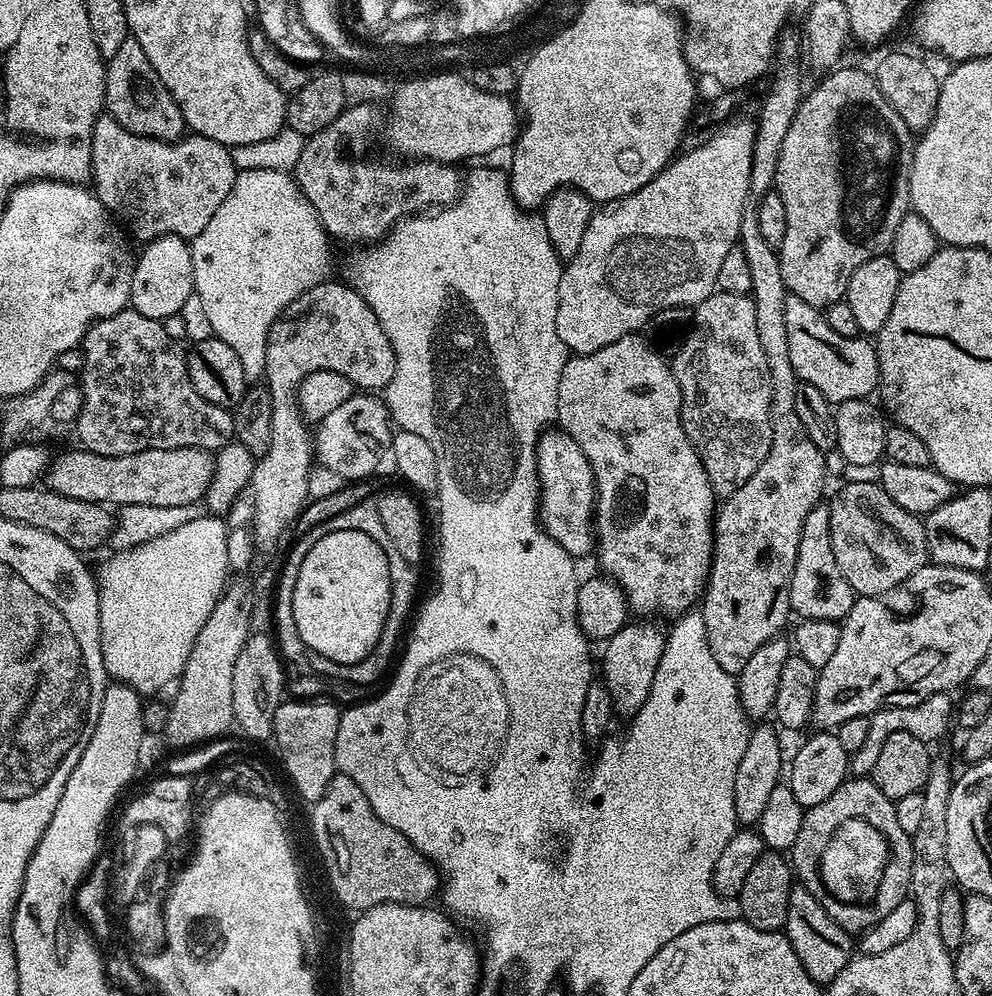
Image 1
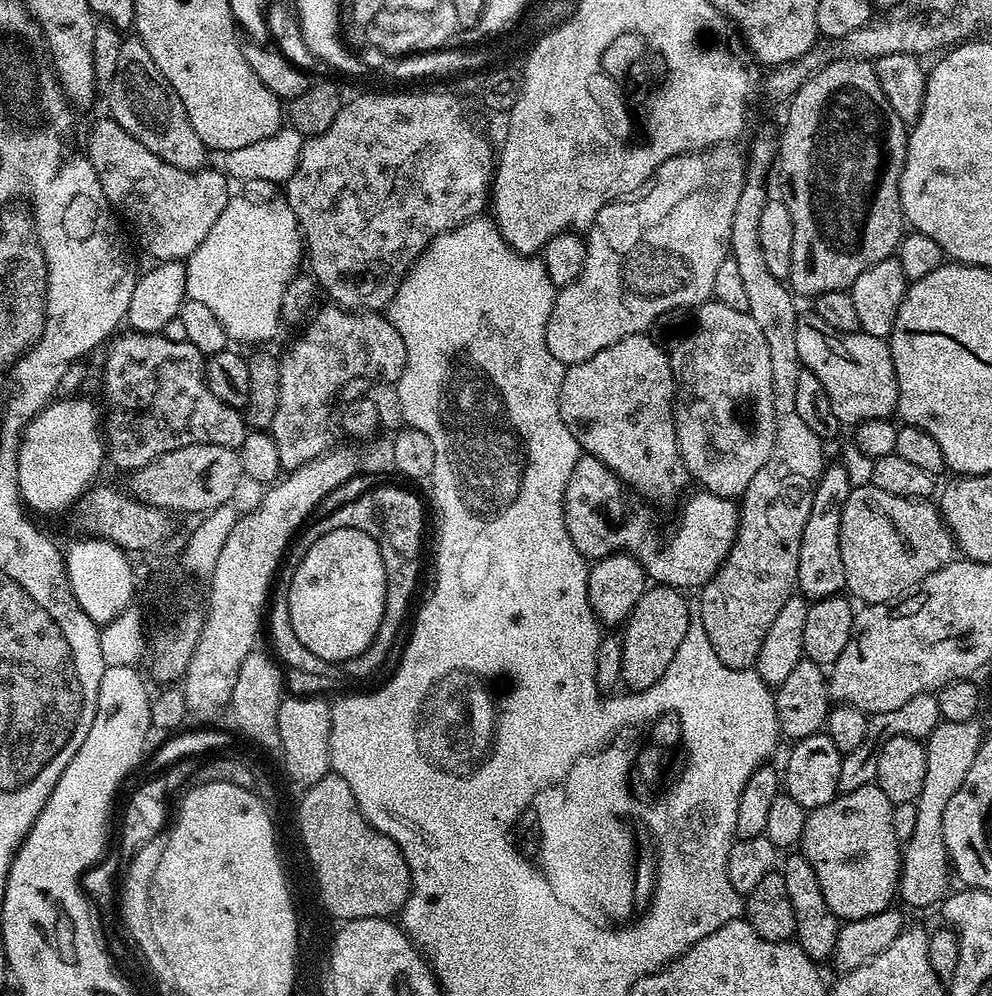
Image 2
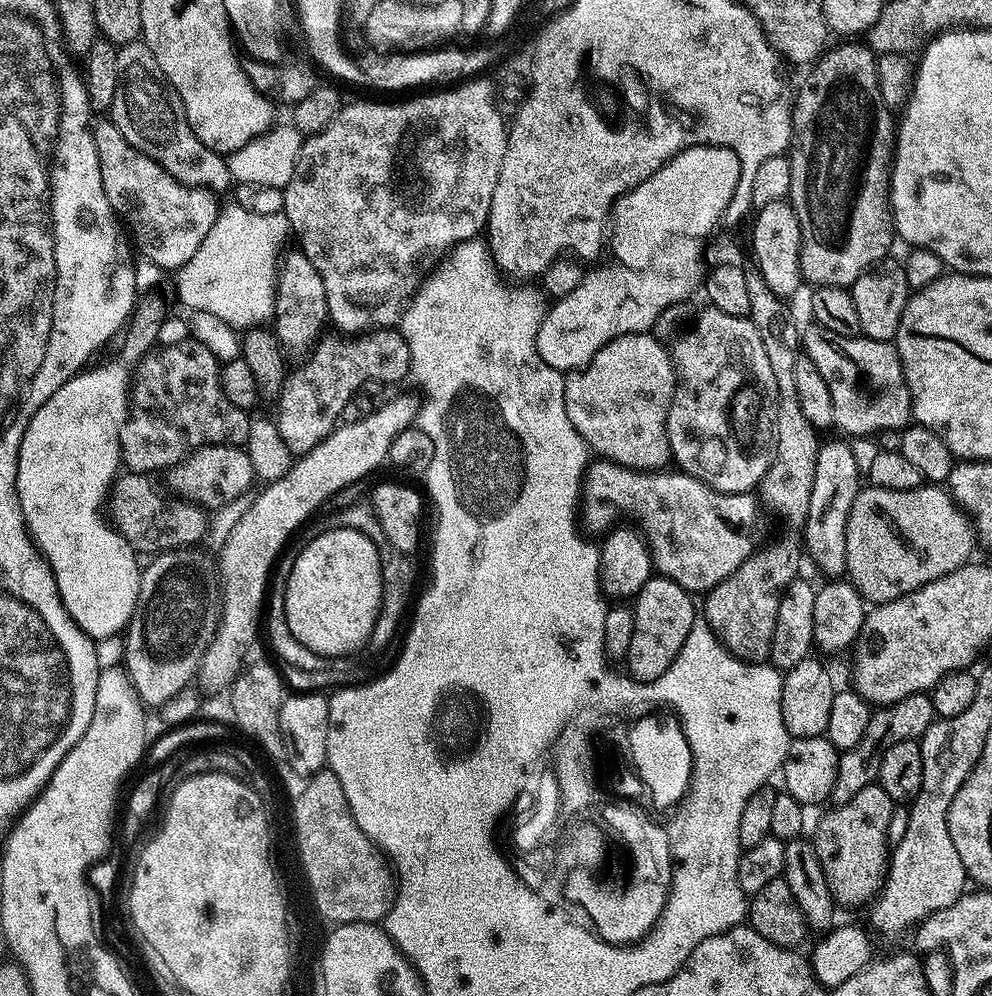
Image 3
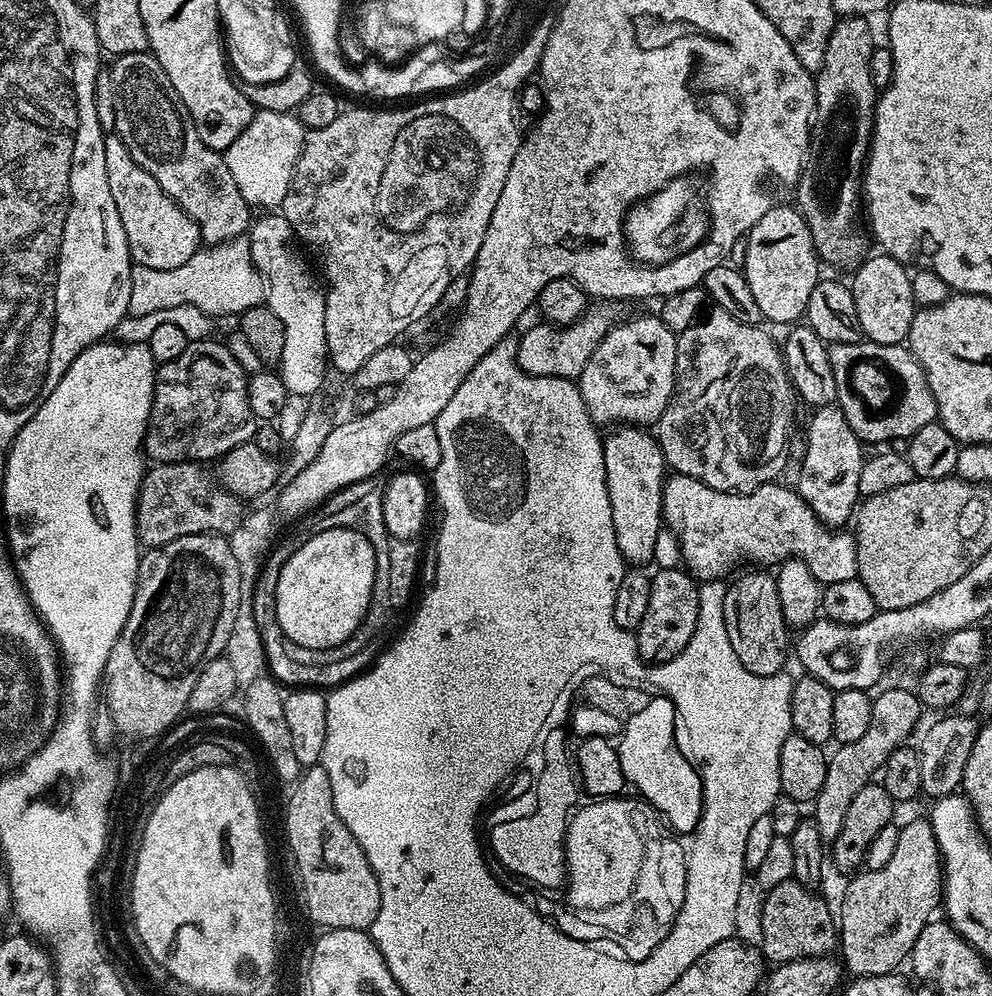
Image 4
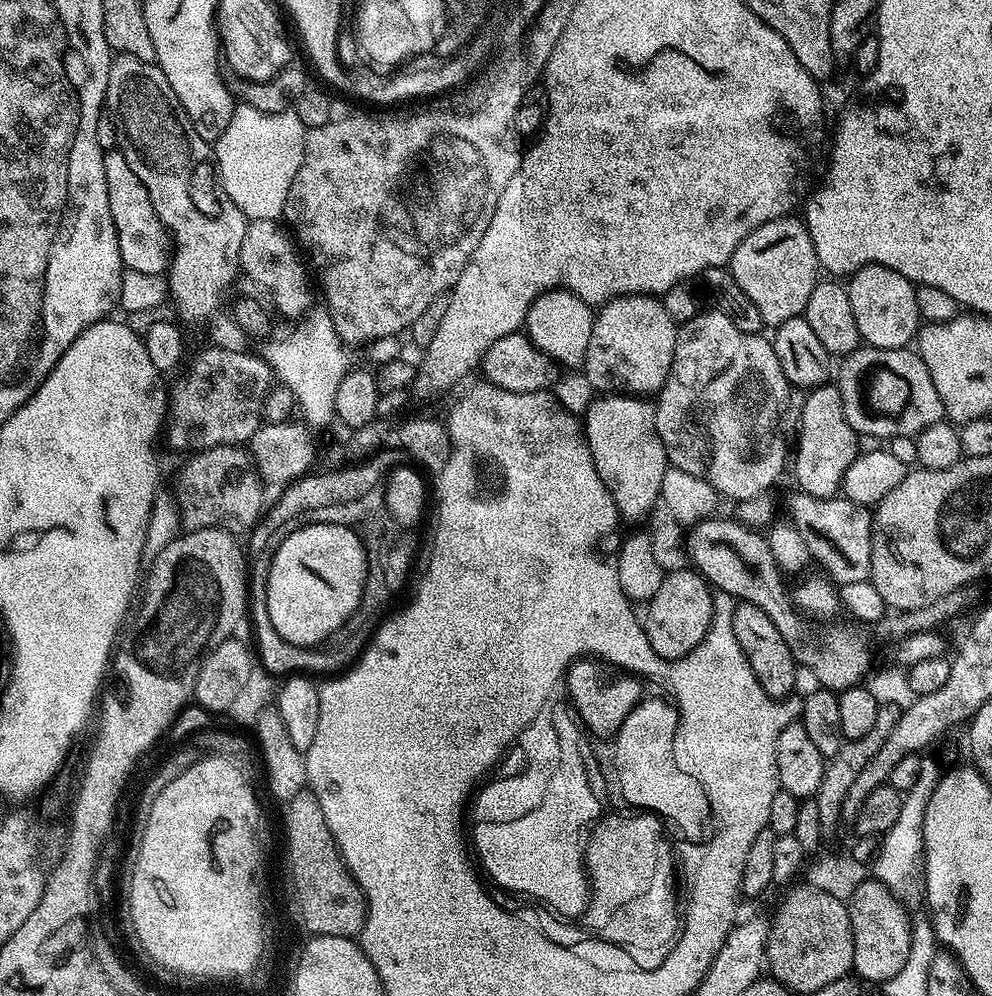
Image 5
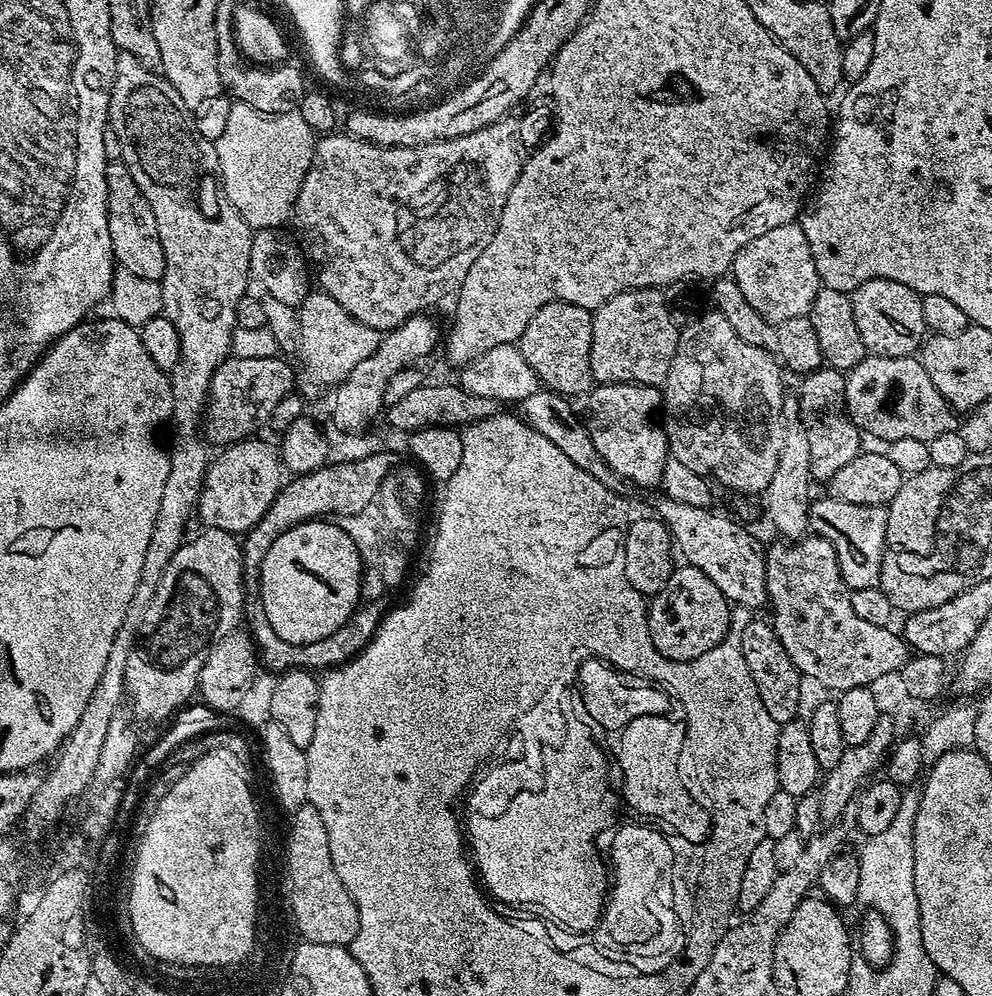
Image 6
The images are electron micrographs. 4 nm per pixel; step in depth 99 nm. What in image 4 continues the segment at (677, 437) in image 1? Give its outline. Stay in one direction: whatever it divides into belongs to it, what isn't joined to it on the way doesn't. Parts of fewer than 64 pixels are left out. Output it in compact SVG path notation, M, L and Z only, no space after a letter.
M659 315L652 316L636 316L633 320L618 322L606 334L606 338L602 338L602 342L598 342L598 350L594 350L594 354L590 354L590 362L586 362L584 369L580 371L578 377L578 387L582 394L582 402L586 406L586 410L590 414L590 418L595 420L597 425L605 426L652 426L660 419L660 415L666 410L666 406L672 397L674 390L674 382L676 381L676 337L677 333L671 332L659 318Z

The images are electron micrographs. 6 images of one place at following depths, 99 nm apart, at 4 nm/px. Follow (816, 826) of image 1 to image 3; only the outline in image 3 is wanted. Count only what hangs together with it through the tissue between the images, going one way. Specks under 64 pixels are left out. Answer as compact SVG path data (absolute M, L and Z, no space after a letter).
M879 783L866 786L866 790L858 790L854 798L845 804L837 804L820 820L816 828L814 843L818 858L821 860L822 870L825 872L826 882L829 884L829 892L835 903L865 904L873 899L880 890L886 875L886 865L890 859L890 845L886 838L886 826L890 826L890 814L894 807L894 801L886 790L882 790Z

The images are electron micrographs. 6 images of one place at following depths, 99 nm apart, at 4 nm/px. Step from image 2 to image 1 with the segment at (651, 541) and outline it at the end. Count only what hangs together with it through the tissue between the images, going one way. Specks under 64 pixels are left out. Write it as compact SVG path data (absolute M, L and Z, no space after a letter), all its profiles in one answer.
M563 430L544 431L536 443L536 477L540 479L540 527L573 558L581 558L587 552L589 555L594 548L596 479L594 470L586 454L582 454L578 442L574 442L574 438L567 436Z

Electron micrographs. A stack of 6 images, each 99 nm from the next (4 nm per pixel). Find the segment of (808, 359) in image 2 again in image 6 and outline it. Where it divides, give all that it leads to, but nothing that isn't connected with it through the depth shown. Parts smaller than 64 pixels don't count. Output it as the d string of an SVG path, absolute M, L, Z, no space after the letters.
M865 355L858 366L847 369L844 407L848 419L861 432L878 434L878 438L890 441L916 438L927 442L958 428L957 413L938 394L938 386L930 382L930 374L926 374L915 355L898 358Z

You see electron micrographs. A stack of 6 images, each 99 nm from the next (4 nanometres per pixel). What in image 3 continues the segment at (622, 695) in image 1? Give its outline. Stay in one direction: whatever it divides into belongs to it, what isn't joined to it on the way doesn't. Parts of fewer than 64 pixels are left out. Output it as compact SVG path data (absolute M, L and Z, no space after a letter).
M656 574L642 586L642 590L634 597L634 638L630 638L627 671L635 679L651 682L666 674L678 658L686 638L690 638L690 630L698 619L693 593L687 592L678 582L668 580Z

